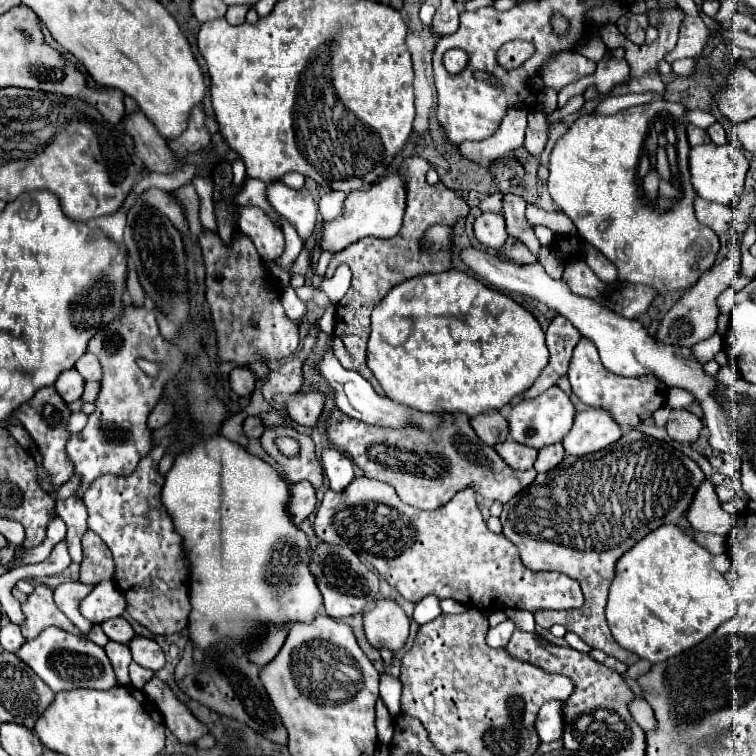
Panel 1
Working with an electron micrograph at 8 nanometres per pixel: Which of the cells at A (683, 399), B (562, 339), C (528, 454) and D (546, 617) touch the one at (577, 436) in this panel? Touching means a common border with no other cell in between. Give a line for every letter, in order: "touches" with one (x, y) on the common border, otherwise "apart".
A: apart
B: apart
C: apart
D: touches (595, 451)

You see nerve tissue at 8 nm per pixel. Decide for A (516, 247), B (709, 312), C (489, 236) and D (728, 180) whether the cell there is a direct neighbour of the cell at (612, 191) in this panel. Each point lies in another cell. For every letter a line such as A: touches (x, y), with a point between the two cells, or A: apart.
A: apart
B: touches (700, 276)
C: apart
D: touches (689, 173)

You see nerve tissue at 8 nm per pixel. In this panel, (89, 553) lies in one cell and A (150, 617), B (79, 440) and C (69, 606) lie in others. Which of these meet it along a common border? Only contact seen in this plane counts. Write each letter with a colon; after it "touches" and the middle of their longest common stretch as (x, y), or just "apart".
A: touches (108, 549)
B: apart
C: touches (86, 583)

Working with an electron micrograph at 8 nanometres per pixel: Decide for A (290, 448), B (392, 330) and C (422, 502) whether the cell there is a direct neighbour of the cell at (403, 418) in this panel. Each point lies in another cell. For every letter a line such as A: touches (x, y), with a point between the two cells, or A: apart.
A: apart
B: touches (410, 407)
C: touches (391, 427)

